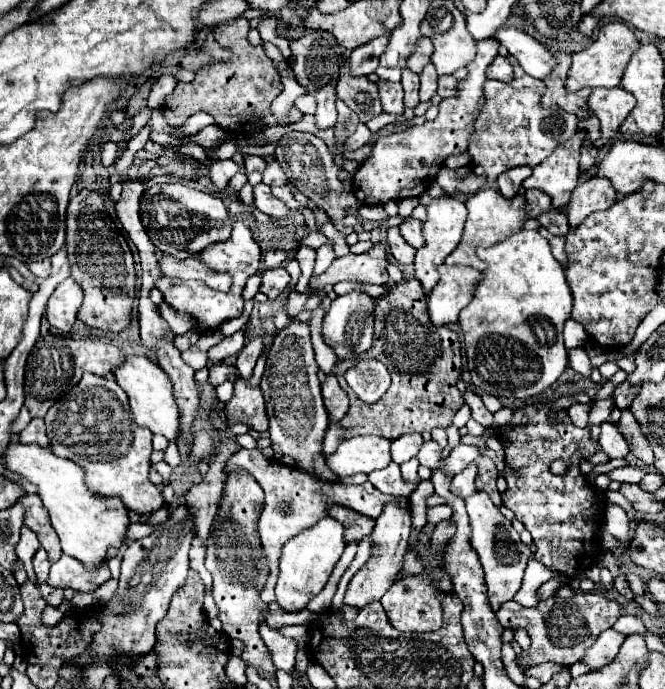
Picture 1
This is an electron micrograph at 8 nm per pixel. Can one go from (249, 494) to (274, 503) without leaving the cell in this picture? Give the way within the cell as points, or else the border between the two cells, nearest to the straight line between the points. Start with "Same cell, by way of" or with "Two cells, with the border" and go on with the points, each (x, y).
Two cells, with the border (227, 475), (234, 470), (248, 471), (264, 491), (264, 503), (262, 504), (262, 511), (258, 520), (258, 532), (270, 569), (266, 583)

